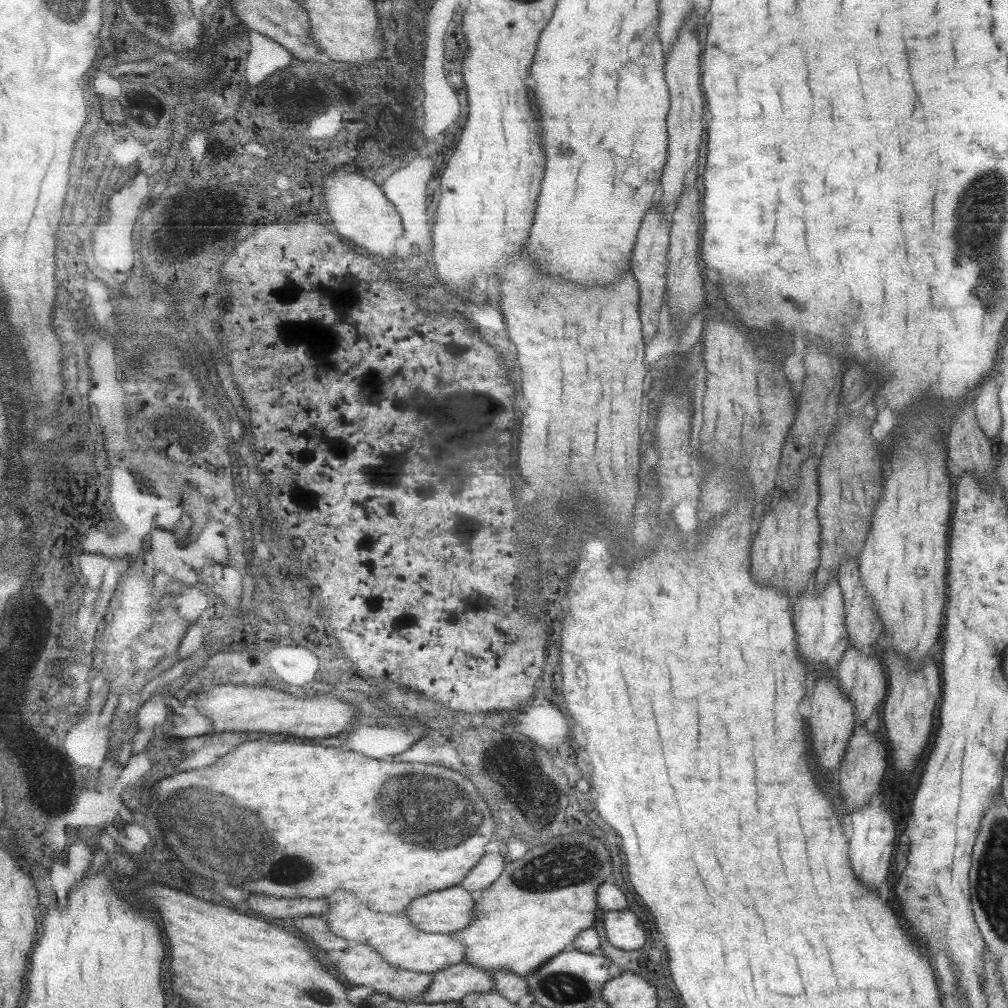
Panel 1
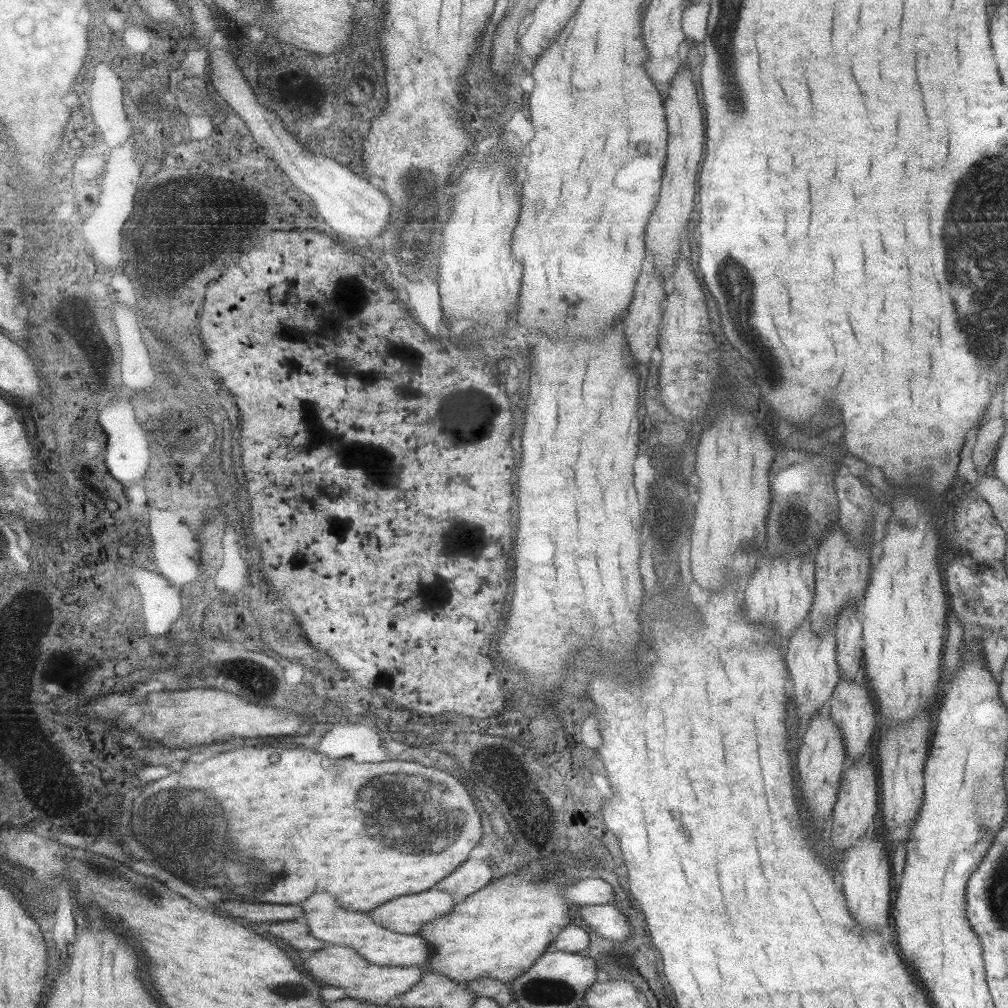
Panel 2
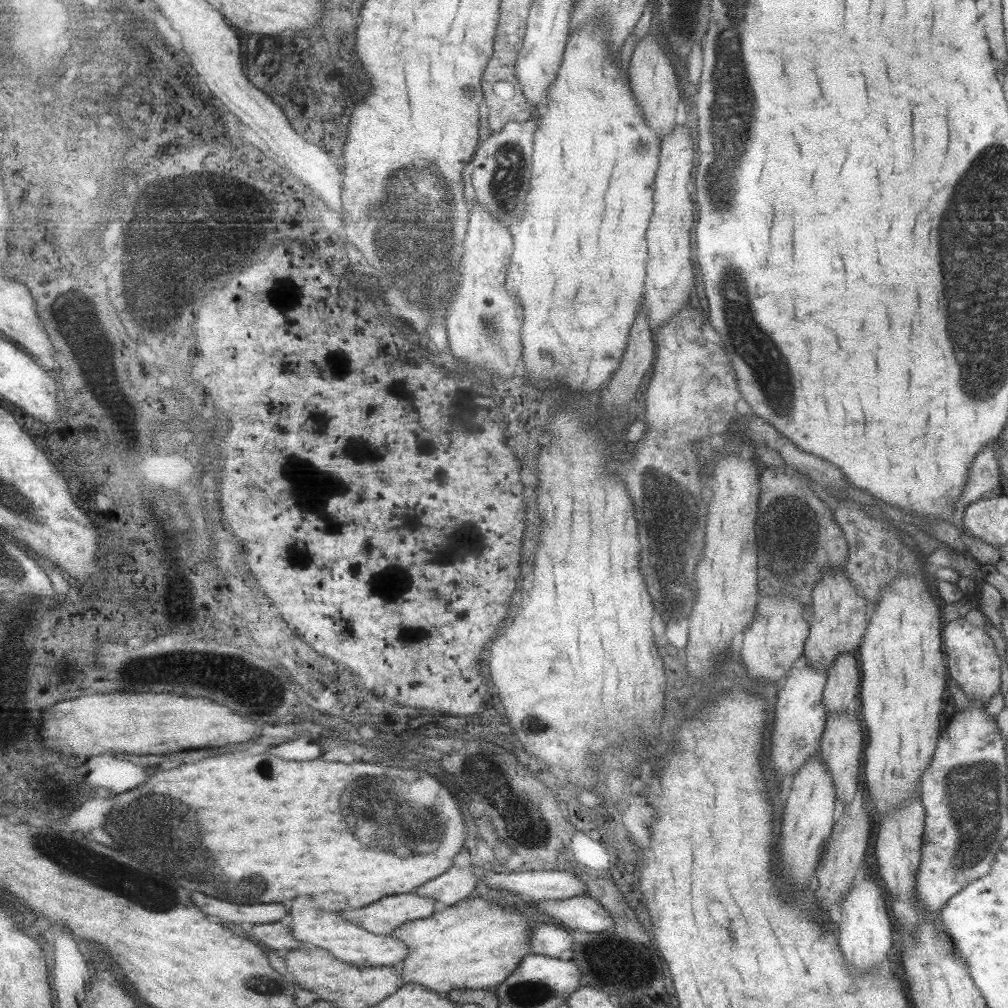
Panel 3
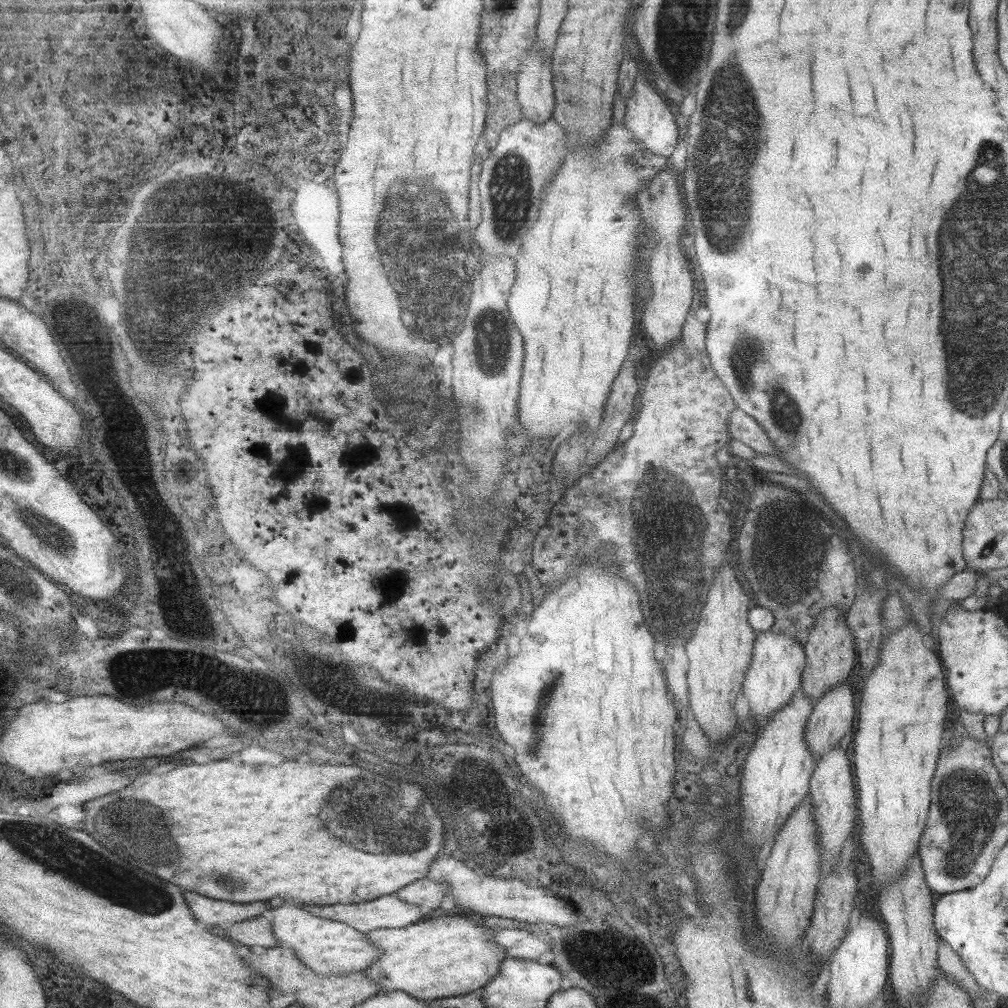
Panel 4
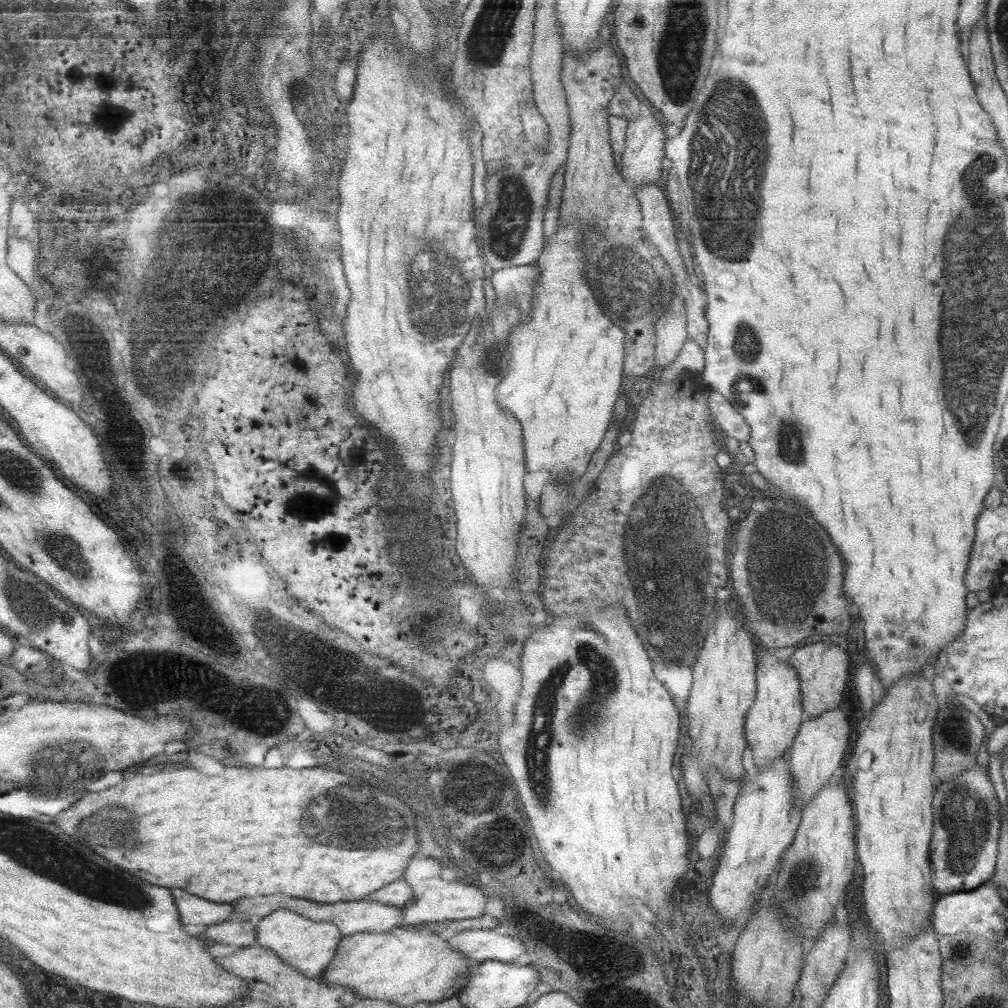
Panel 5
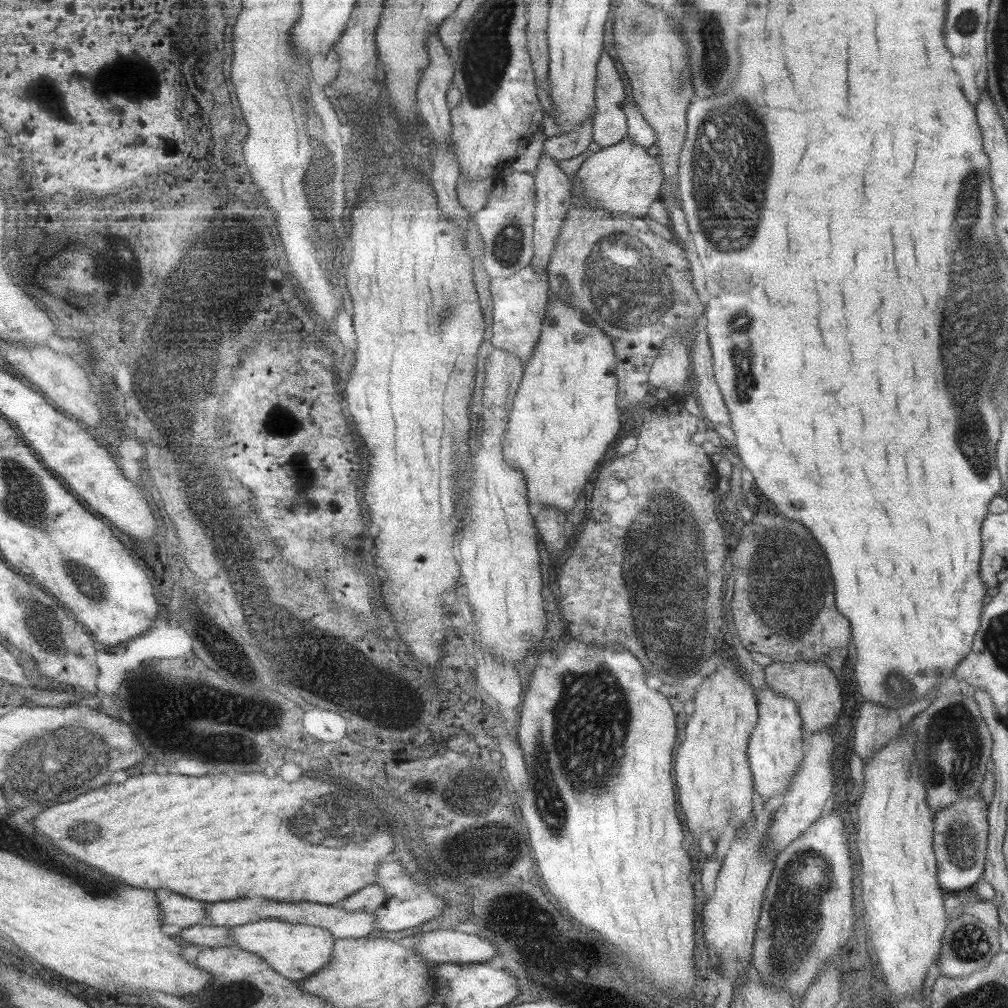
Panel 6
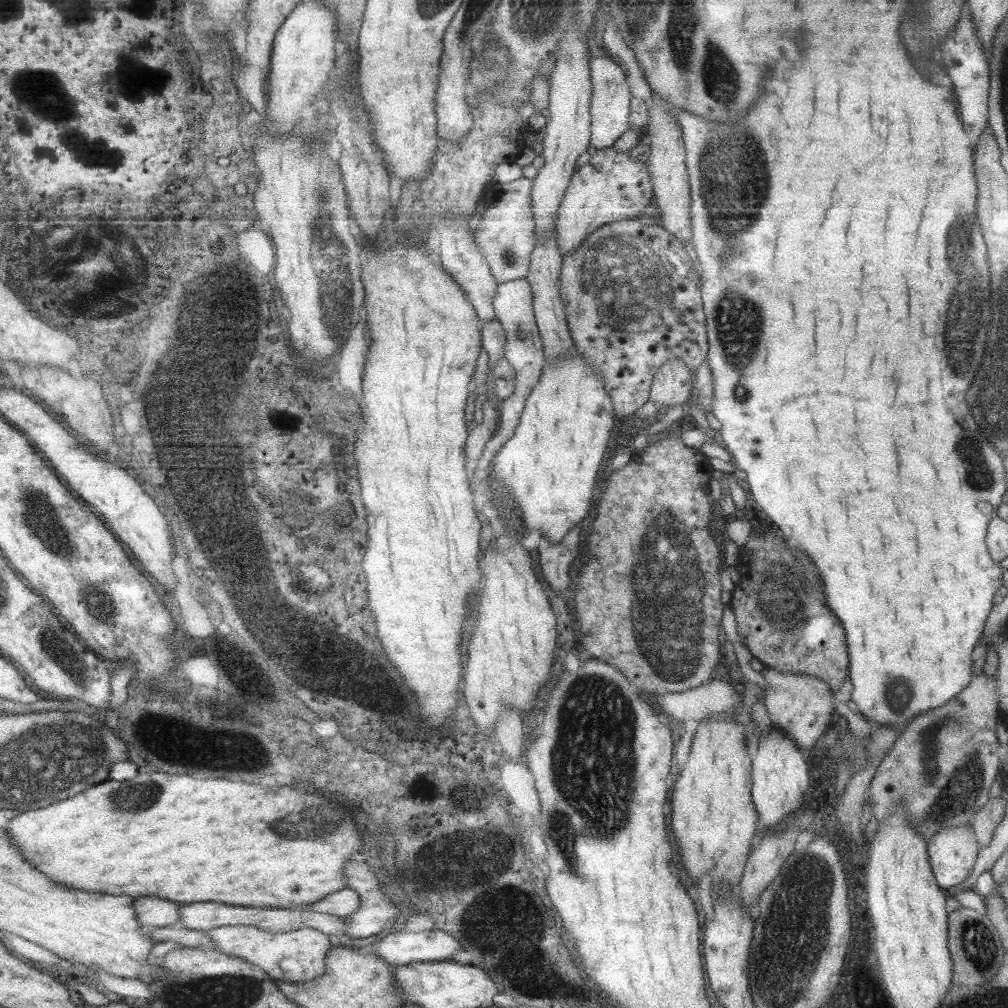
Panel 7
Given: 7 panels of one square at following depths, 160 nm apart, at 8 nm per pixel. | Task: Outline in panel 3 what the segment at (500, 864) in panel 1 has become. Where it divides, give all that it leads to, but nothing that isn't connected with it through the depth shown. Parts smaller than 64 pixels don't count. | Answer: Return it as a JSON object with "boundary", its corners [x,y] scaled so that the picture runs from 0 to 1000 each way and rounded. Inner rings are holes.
{"boundary":[[[457,855],[447,860],[441,867],[423,875],[412,885],[418,889],[437,893],[443,900],[451,899],[469,887],[474,871],[465,860],[457,860]]]}

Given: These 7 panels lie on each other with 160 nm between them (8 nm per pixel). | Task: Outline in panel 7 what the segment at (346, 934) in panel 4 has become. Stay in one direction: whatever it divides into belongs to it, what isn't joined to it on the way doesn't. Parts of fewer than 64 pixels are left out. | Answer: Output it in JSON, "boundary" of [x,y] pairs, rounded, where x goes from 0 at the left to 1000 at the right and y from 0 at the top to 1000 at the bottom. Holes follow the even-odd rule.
{"boundary":[[[229,918],[209,923],[206,928],[214,937],[213,940],[219,944],[257,958],[275,974],[283,973],[289,976],[307,974],[320,968],[323,965],[323,950],[330,937],[326,928],[311,921],[273,927],[255,920]]]}

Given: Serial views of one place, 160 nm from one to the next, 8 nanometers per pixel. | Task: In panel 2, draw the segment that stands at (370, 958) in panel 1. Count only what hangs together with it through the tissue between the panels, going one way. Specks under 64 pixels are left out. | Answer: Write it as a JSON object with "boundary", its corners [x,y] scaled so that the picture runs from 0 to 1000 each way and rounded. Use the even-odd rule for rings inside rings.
{"boundary":[[[326,938],[318,942],[301,946],[301,959],[305,966],[322,978],[343,982],[344,989],[358,994],[382,998],[395,994],[396,988],[411,980],[421,969],[418,959],[378,958],[362,952],[347,938]]]}

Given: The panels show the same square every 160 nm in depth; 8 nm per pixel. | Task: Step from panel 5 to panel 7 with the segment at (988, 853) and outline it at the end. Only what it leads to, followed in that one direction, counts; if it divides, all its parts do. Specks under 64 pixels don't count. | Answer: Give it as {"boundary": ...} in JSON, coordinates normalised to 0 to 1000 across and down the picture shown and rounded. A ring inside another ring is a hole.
{"boundary":[[[963,815],[937,821],[924,829],[920,834],[920,849],[930,879],[940,882],[955,875],[970,845]]]}

